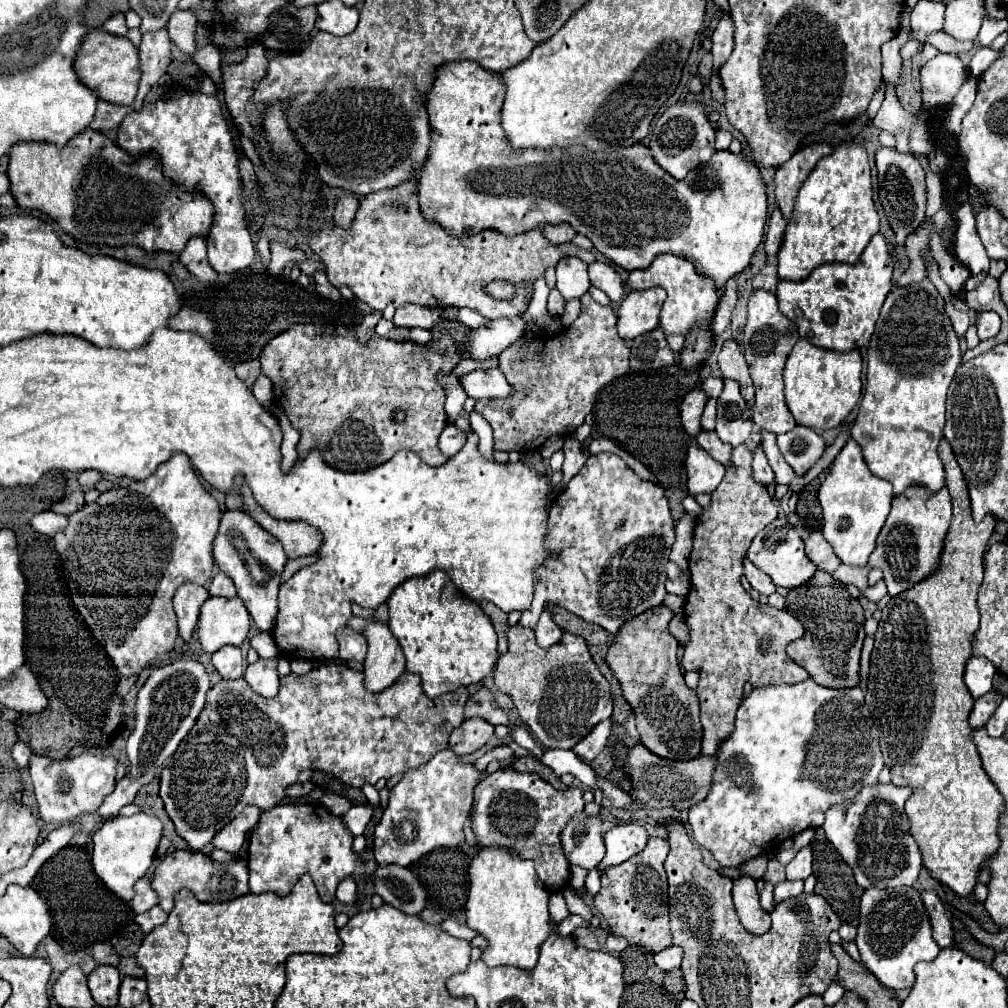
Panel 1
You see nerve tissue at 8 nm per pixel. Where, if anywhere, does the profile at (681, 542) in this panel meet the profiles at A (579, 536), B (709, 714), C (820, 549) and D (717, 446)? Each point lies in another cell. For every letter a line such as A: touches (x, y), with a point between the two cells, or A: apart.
A: touches (673, 542)
B: touches (692, 545)
C: apart
D: apart

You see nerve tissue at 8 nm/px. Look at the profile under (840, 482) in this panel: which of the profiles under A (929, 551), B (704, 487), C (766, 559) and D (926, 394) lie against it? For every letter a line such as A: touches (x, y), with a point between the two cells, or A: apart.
A: touches (880, 531)
B: apart
C: apart
D: touches (869, 468)

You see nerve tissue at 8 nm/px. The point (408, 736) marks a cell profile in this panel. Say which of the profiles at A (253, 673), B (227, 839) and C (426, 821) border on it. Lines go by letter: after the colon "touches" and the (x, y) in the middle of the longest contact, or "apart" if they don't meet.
A: touches (258, 693)
B: touches (235, 817)
C: touches (426, 761)

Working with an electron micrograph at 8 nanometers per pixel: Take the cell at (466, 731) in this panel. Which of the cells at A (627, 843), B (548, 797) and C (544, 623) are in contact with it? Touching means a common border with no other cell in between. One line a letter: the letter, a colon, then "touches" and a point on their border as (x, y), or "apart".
A: apart
B: apart
C: apart

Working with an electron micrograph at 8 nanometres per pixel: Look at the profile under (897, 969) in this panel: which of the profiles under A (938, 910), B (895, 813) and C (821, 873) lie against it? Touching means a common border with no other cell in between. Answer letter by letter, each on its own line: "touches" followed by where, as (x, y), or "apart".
A: touches (928, 920)
B: touches (893, 887)
C: touches (859, 908)

